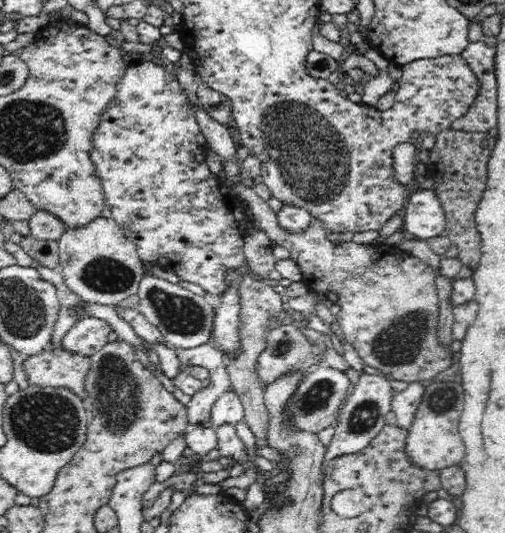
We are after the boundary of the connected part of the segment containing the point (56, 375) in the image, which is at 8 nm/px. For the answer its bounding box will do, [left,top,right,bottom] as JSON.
[23,344,91,401]

